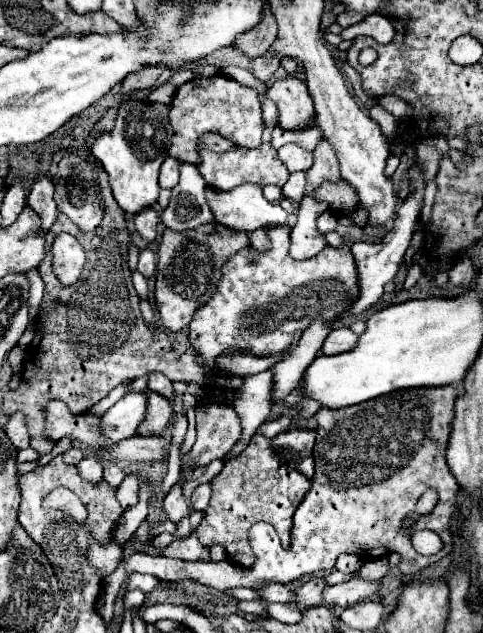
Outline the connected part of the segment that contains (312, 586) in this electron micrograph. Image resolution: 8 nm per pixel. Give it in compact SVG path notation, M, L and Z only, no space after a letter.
M322 578L304 582L302 586L298 586L294 590L294 604L300 604L300 606L306 606L306 608L322 604L322 590L324 588L326 588L326 584L324 584Z

